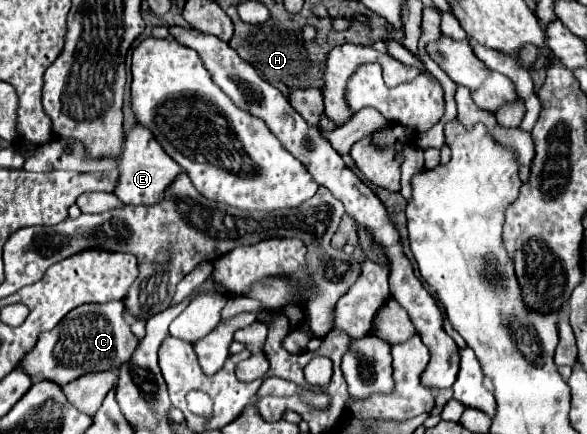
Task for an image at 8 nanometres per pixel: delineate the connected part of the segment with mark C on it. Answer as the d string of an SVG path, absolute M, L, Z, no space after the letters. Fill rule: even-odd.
M113 300L91 310L87 316L87 304L71 310L59 326L39 336L39 342L21 362L21 368L31 374L31 378L45 378L59 382L61 386L79 378L81 374L95 370L117 370L123 360L127 360L135 346L137 338L129 330L129 324L123 318L123 302Z

